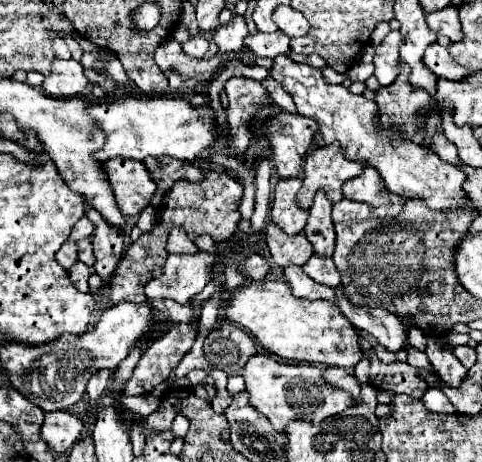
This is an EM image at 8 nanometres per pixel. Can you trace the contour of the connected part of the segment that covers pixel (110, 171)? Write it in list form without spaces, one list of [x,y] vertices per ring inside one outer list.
[[[107,159],[101,167],[123,215],[137,215],[151,203],[157,185],[143,163],[135,163],[135,159]]]

